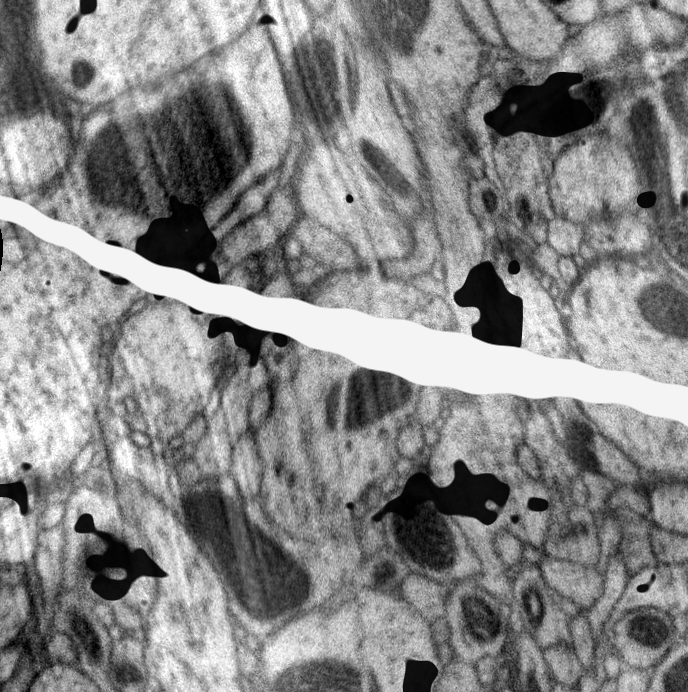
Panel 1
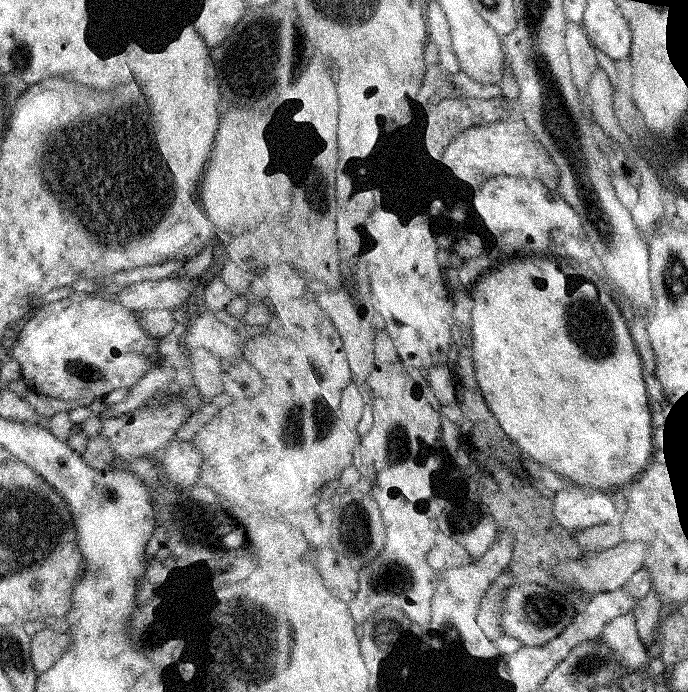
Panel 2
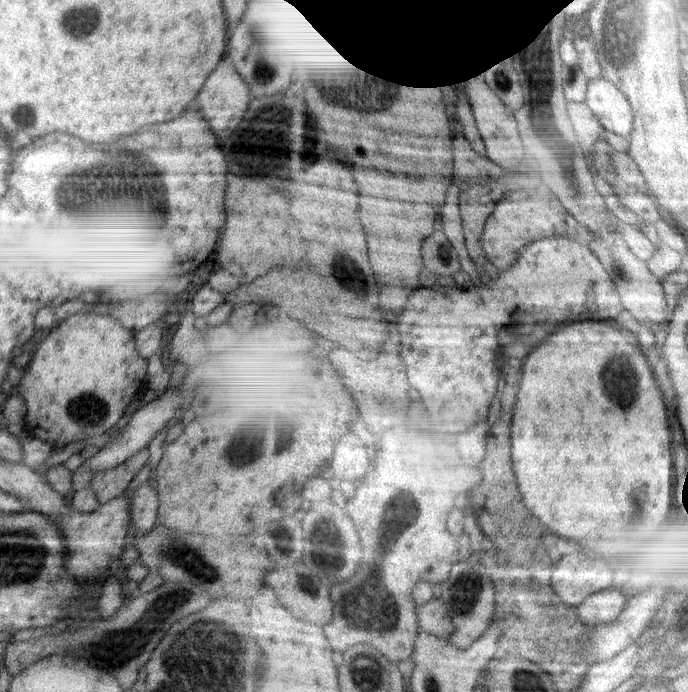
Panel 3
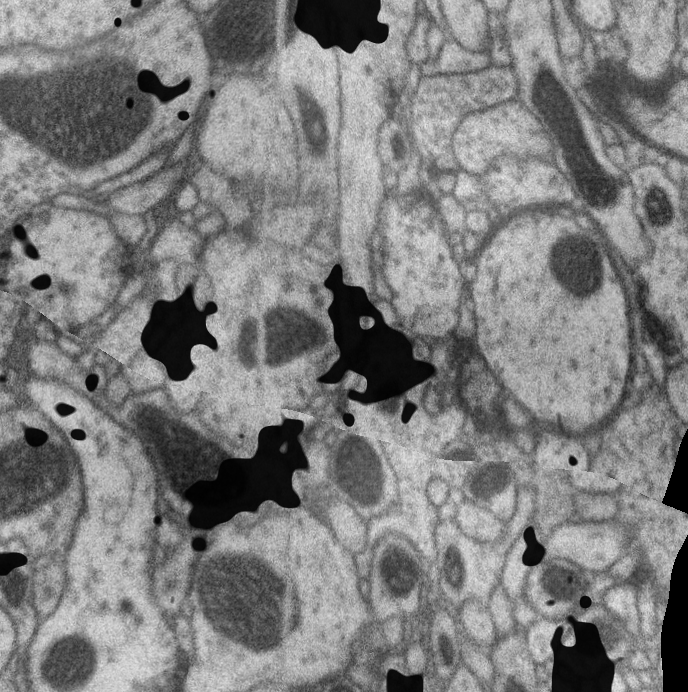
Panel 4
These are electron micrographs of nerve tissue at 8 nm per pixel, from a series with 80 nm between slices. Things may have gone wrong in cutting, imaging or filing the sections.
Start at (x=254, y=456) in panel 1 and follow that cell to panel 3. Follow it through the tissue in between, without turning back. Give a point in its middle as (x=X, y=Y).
(x=145, y=505)

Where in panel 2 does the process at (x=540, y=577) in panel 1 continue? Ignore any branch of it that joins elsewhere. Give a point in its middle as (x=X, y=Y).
(x=469, y=634)

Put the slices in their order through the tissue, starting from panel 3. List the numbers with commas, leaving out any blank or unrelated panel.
3, 2, 4, 1

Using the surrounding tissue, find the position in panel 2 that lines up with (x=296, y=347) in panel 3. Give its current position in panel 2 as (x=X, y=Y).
(x=287, y=300)

